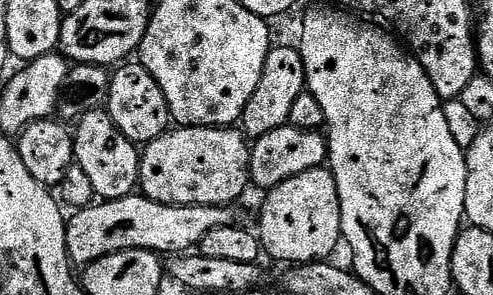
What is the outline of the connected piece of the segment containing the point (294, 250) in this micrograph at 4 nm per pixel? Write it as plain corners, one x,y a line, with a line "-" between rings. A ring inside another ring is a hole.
326,167
314,168
305,174
297,174
266,193
267,201
259,212
257,235
262,251
275,260
284,260
284,265
298,266
326,261
334,254
343,235
341,230
341,202
337,194
335,175

